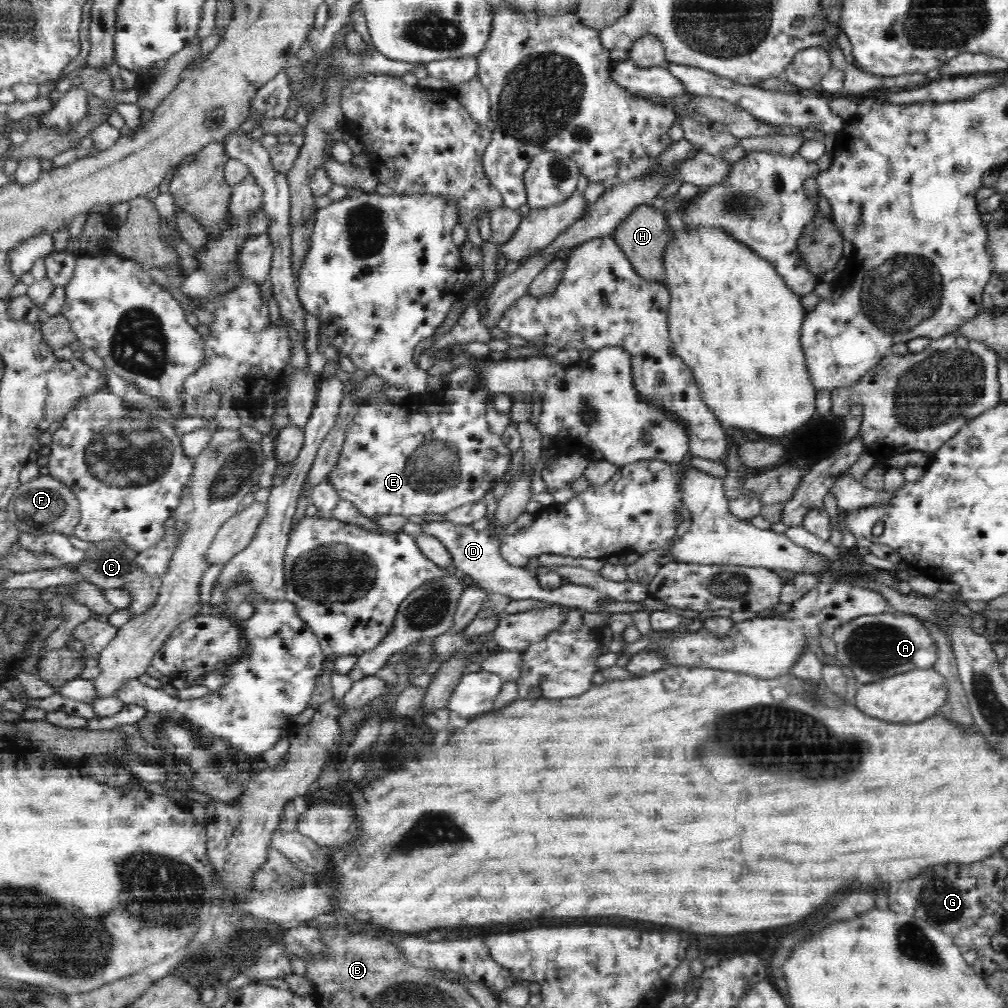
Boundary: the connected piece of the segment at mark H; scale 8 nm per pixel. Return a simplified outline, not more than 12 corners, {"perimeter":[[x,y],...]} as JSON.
{"perimeter":[[640,206],[613,240],[646,280],[667,284],[665,214]]}

